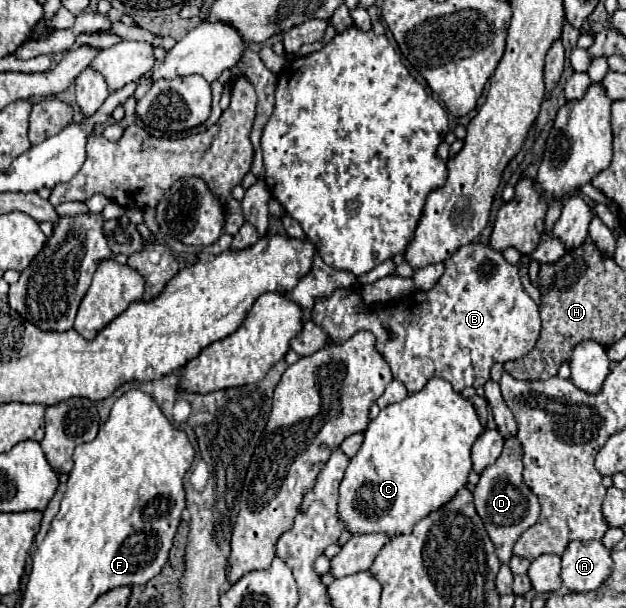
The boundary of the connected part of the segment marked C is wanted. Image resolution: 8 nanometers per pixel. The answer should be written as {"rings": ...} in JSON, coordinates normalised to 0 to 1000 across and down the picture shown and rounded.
{"rings":[[[701,622],[685,625],[673,645],[621,664],[589,694],[580,734],[567,753],[561,753],[542,803],[542,852],[564,878],[612,875],[625,885],[653,878],[673,852],[714,829],[746,796],[752,776],[752,734],[768,714],[772,701],[765,697],[756,664],[740,648],[727,645],[717,628]]]}

